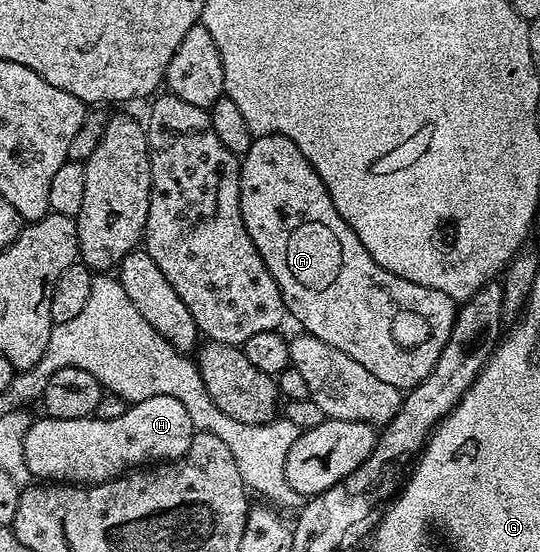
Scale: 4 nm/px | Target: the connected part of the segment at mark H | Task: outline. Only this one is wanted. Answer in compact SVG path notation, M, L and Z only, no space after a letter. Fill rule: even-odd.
M149 396L149 400L128 405L127 411L113 420L101 420L94 416L77 420L36 417L25 436L25 464L29 468L31 478L35 480L50 480L55 484L107 482L110 478L120 477L148 464L174 462L175 459L185 456L196 433L193 420L189 420L189 412L185 412L181 400L173 396Z

